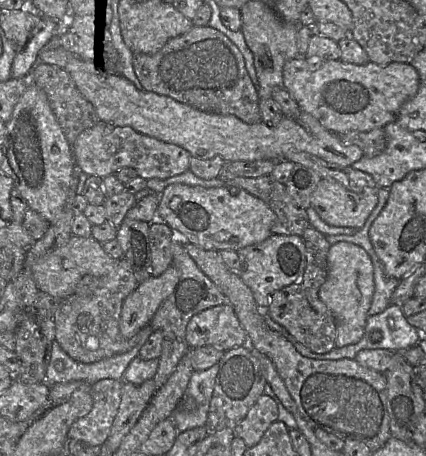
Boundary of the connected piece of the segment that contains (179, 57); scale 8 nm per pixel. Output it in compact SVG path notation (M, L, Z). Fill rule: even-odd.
M208 25L193 26L190 31L169 39L153 54L135 53L133 65L143 90L169 96L204 112L234 115L248 124L262 121L258 91L246 70L242 53L226 35L215 28Z

